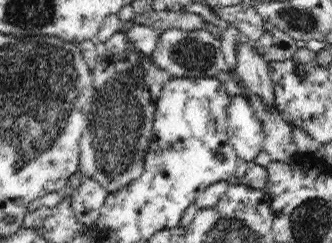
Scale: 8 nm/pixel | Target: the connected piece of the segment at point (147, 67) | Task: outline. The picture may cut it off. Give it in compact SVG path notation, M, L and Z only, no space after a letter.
M130 48L123 53L110 54L108 58L98 58L92 78L94 97L89 117L94 119L87 119L87 130L79 141L79 173L83 178L96 181L108 195L111 195L131 185L145 172L146 154L149 152L149 146L152 145L155 135L157 103L164 86L172 77L164 69L159 69L151 56Z

